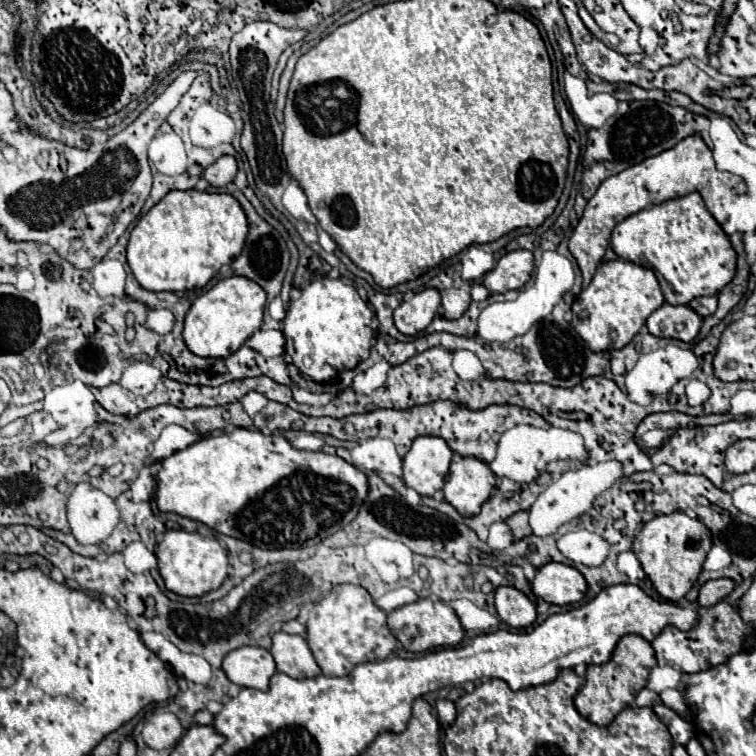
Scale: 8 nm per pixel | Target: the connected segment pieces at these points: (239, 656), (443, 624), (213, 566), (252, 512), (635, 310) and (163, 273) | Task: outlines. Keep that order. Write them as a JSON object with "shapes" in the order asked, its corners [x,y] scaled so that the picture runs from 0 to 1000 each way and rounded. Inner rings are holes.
{"shapes":[[[[321,854],[303,862],[295,873],[295,886],[308,905],[348,915],[356,913],[356,899],[366,889],[358,862],[337,854]]],[[[552,794],[538,802],[530,802],[522,810],[512,812],[512,828],[517,831],[520,841],[533,852],[538,862],[562,862],[570,857],[583,857],[583,854],[604,854],[615,839],[610,831],[604,812],[594,799],[586,796],[573,796],[573,794]]],[[[245,701],[218,704],[216,714],[208,720],[205,735],[210,743],[210,759],[218,770],[218,778],[245,791],[269,788],[279,780],[287,780],[300,765],[303,754],[303,735],[292,725],[292,720],[284,712],[274,712],[261,704],[245,704]]],[[[311,566],[306,571],[292,571],[292,574],[274,574],[269,579],[263,579],[261,585],[255,585],[253,590],[247,590],[245,595],[237,595],[221,606],[213,608],[213,619],[205,627],[205,651],[202,651],[202,661],[208,664],[208,672],[213,677],[229,677],[253,688],[263,688],[269,693],[274,693],[279,701],[298,706],[298,709],[308,709],[313,714],[329,717],[340,725],[348,728],[369,728],[369,725],[401,725],[401,722],[417,722],[419,717],[430,714],[433,709],[438,709],[440,704],[451,701],[454,696],[459,696],[467,683],[472,680],[472,672],[483,664],[485,656],[485,630],[480,624],[475,624],[470,616],[464,616],[462,611],[456,611],[448,603],[438,603],[430,598],[398,598],[390,595],[374,577],[351,577],[343,569],[327,569],[327,566]]],[[[808,344],[790,354],[782,376],[761,394],[755,431],[774,450],[782,466],[819,463],[851,434],[864,410],[880,399],[864,357],[829,344]]],[[[229,251],[208,267],[173,304],[168,349],[197,386],[245,386],[269,381],[292,352],[306,349],[321,328],[327,288],[306,257]]]]}

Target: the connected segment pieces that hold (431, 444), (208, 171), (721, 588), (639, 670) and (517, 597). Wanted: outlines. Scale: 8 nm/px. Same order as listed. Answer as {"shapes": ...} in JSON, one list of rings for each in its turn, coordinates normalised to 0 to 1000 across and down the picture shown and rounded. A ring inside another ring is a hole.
{"shapes":[[[[554,577],[533,606],[533,638],[557,656],[573,656],[586,646],[597,614],[597,593],[583,579]]],[[[292,206],[287,214],[282,214],[276,222],[271,222],[269,235],[284,246],[284,249],[295,249],[300,246],[313,230],[313,214],[308,206]]],[[[951,765],[951,767],[938,767],[927,775],[925,780],[925,791],[922,791],[922,802],[925,804],[938,804],[948,796],[954,796],[967,780],[970,780],[972,770],[964,765]]],[[[843,839],[824,841],[806,876],[776,884],[774,905],[761,921],[763,942],[790,960],[806,960],[811,955],[811,950],[840,926],[843,915],[848,910],[853,910],[856,894],[858,894],[858,884],[853,884],[853,881],[866,881],[866,878],[869,878],[866,862],[853,844],[848,844]]],[[[668,775],[655,780],[655,807],[657,815],[679,831],[694,831],[710,817],[708,799],[687,780]]]]}

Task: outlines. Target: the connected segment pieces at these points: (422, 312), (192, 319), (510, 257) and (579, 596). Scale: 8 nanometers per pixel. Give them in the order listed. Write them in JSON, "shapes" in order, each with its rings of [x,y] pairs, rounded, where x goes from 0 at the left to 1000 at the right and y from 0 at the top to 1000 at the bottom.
{"shapes":[[[[562,381],[552,386],[541,399],[533,399],[520,413],[520,426],[530,442],[549,444],[552,439],[560,439],[570,429],[581,402],[583,402],[583,392],[578,392],[578,384]]],[[[321,365],[290,370],[276,386],[266,389],[253,402],[245,418],[245,458],[266,474],[300,474],[313,466],[337,437],[343,437],[351,399],[351,384],[343,376],[335,376],[335,370],[324,370]]],[[[694,331],[668,336],[657,352],[642,362],[639,378],[649,389],[665,389],[671,384],[684,384],[694,378],[705,360],[705,336]]],[[[726,743],[710,754],[708,765],[702,767],[702,780],[726,799],[747,802],[771,794],[776,770],[758,749]]]]}

